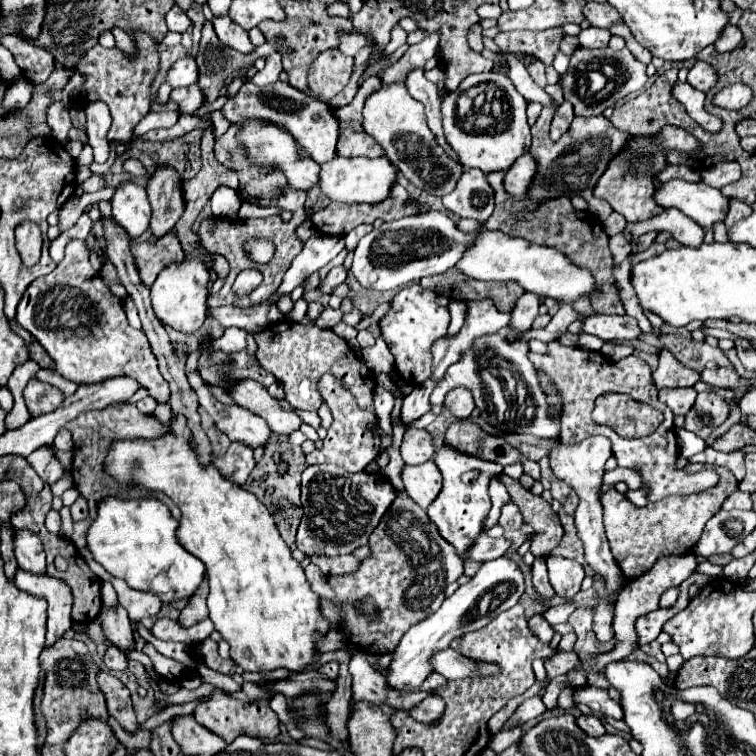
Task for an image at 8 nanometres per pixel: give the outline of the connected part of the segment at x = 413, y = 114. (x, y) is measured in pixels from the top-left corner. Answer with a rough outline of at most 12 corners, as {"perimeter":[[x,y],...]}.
{"perimeter":[[381,84],[361,126],[417,188],[445,196],[463,168],[435,144],[421,102]]}

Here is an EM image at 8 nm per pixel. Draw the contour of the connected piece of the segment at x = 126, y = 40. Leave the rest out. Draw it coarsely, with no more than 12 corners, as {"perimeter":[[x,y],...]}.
{"perimeter":[[115,28],[113,36],[127,58],[137,54],[137,42],[133,42],[125,30]]}

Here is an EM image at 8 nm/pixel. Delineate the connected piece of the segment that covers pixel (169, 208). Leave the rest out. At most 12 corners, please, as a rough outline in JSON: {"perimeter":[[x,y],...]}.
{"perimeter":[[157,168],[147,184],[151,232],[161,238],[185,210],[181,178]]}

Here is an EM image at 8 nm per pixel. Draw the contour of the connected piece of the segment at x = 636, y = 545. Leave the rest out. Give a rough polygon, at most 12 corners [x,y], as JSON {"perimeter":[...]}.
{"perimeter":[[719,484],[635,508],[601,494],[609,548],[623,574],[695,548],[707,520],[737,490]]}

